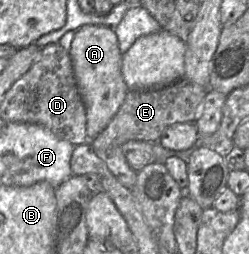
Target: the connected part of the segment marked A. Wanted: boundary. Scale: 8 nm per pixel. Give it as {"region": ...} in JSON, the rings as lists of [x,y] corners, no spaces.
{"region":[[[83,25],[74,35],[68,51],[78,91],[86,109],[86,134],[93,139],[109,124],[129,91],[121,72],[122,54],[115,31],[103,25]]]}

